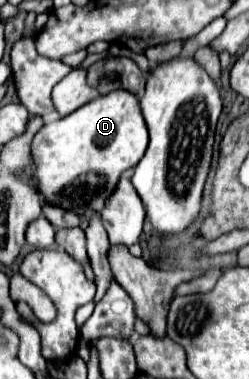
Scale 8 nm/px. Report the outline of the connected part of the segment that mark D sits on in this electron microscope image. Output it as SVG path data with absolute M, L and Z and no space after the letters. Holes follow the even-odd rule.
M110 91L78 107L74 113L44 125L32 141L34 165L30 171L38 177L42 201L58 203L78 215L88 209L102 211L120 175L140 161L146 147L148 129L140 113L138 97L128 95L128 91ZM84 175L88 175L88 185L74 185Z

